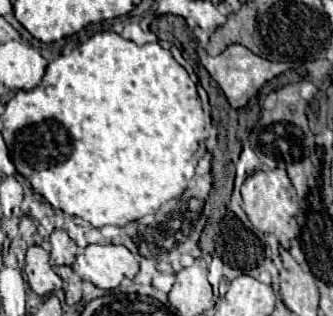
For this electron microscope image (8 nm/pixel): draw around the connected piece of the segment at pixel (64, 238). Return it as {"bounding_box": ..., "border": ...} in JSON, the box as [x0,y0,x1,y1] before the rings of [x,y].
{"bounding_box":[49,230,79,266],"border":[[[53,230],[53,234],[49,236],[49,244],[51,244],[51,258],[57,266],[61,264],[73,264],[75,256],[79,252],[77,244],[67,236],[65,230]]]}

